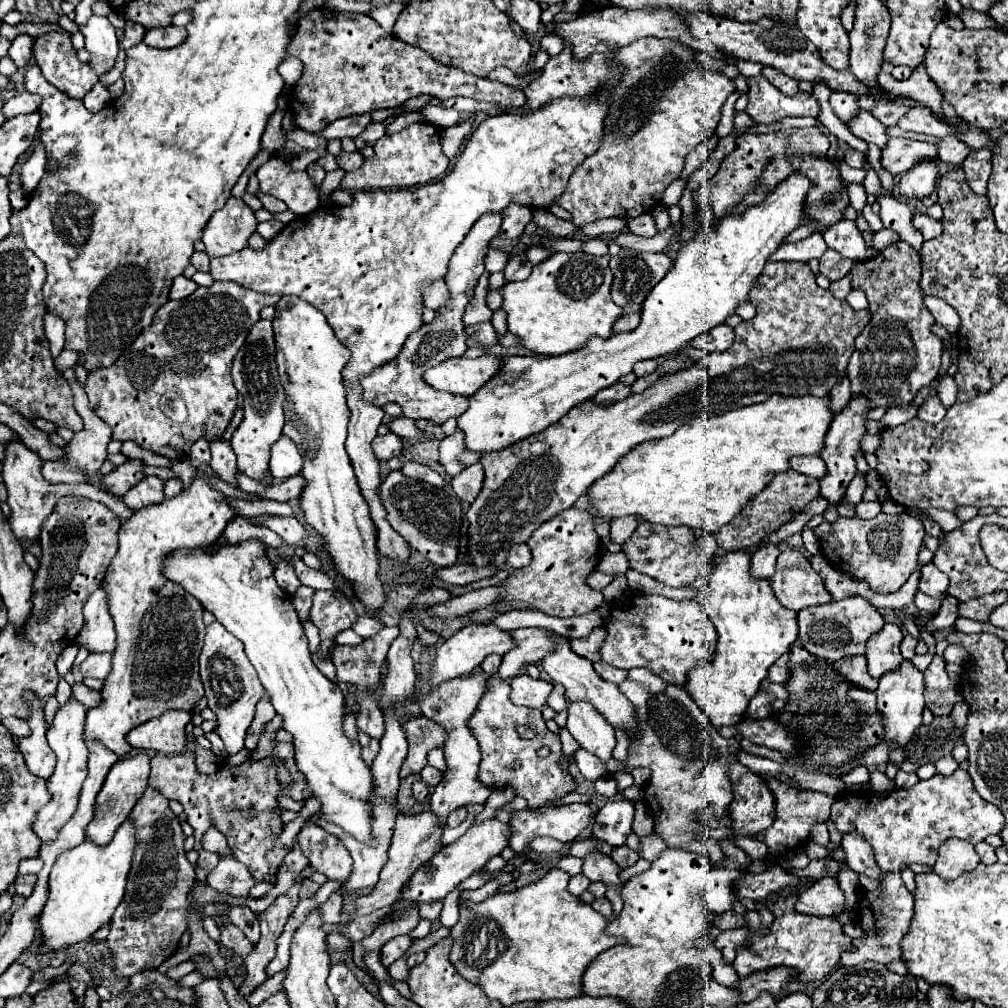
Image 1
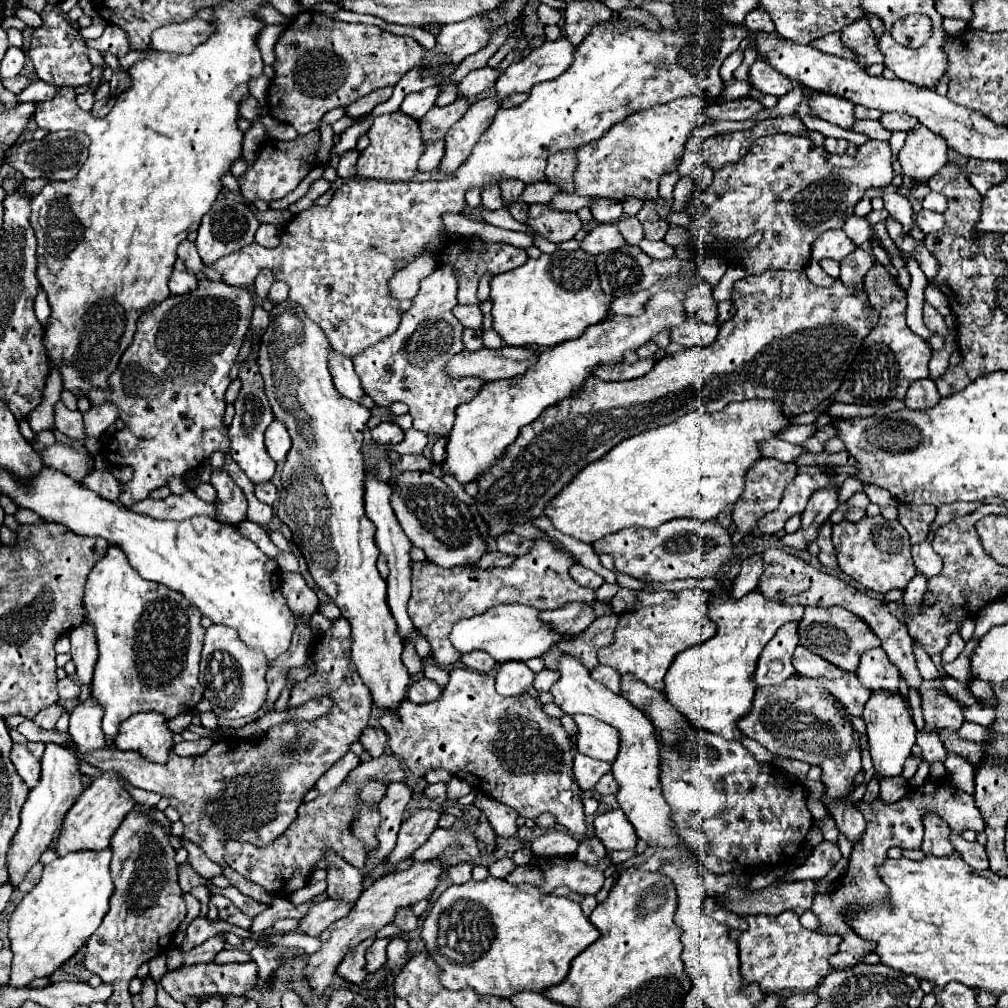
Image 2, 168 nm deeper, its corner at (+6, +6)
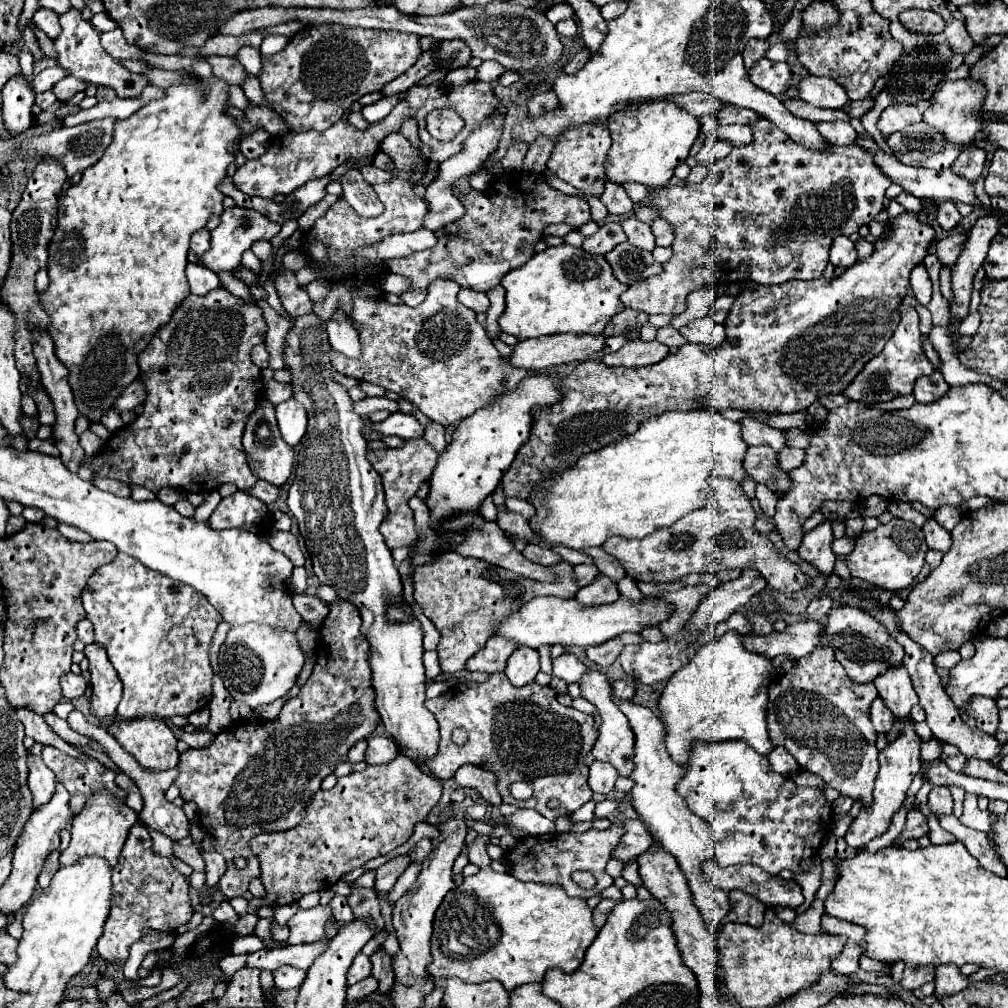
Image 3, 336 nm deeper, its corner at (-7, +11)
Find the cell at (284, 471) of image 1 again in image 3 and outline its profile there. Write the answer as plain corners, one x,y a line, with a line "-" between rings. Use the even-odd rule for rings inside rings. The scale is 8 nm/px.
286,400
276,406
276,418
278,418
282,438
288,444
296,446
302,440
302,436
306,434
308,418
306,418
304,406
296,400

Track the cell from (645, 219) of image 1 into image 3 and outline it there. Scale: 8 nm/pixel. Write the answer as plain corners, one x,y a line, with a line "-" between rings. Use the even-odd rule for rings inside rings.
630,216
630,218
622,220
622,230
624,230
630,244
634,244
642,250
648,250
648,252
654,250
654,234
652,234
648,224
644,224
644,222
636,220
634,216

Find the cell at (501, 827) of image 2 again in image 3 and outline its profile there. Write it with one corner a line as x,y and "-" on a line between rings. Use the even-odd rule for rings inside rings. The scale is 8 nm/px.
466,764
466,766
458,768
454,780
456,780
462,788
474,788
474,790
478,790
480,796
482,796
486,802
490,802
492,806
500,806
500,804
502,804
502,798
500,798
498,790
496,790
498,778
494,776
494,772
486,772
486,770
482,770
482,768
474,766
474,764
472,764
472,766

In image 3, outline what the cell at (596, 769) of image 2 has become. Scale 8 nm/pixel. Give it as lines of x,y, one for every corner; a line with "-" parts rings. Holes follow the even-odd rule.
592,762
590,766
590,776
588,776
588,786
592,788
592,792
600,792
600,794
608,794
614,790
614,782
618,778
618,772
614,766
606,764
606,762

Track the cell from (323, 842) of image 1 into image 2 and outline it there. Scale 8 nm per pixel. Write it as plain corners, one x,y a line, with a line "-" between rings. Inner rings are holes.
327,849
323,853
323,859
327,861
327,893
331,899
343,899
343,901
357,901
363,891
363,875
359,869
349,865
345,859
341,859
333,849

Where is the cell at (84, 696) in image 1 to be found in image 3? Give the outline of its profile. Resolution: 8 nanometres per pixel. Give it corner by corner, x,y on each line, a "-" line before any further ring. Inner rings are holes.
66,672
60,678
60,688
62,688
62,696
66,700
74,700
80,698
86,690
86,680
82,674
74,674
74,672

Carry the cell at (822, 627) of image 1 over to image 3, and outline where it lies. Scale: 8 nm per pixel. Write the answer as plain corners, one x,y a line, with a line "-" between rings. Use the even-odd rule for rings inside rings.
842,606
832,610
826,624
826,638
830,640
830,646
834,648
836,658
844,666
846,674
858,684
872,682
882,672
894,666
902,666
904,648
898,642
890,642
890,634
884,624
880,624
868,612
862,612
862,608

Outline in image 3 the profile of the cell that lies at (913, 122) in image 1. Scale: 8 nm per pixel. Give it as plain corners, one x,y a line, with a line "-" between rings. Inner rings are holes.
894,104
888,106
880,118
878,118
878,130
884,138
888,138
894,132
902,132
910,124
918,124
922,120
922,114
918,106
908,106
908,104

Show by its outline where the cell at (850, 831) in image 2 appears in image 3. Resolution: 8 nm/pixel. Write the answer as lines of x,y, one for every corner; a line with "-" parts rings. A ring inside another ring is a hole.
824,626
820,628
820,646
812,654
796,660
796,666
790,672
778,674
768,686
768,706
766,720
768,732
774,746
784,746
800,764
802,770
820,776
830,788
836,788
844,796
862,800
862,806
870,804
870,790
878,774
878,748
876,748
876,730
870,722
870,704
878,698
874,684
856,684
852,682
842,664
834,658
834,648
824,636

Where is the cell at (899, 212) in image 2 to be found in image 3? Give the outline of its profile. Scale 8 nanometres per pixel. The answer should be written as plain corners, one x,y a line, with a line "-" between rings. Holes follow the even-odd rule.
922,264
918,268
914,268
914,272
910,276
910,286
914,290
914,296
916,296
918,304
928,306
928,302
932,298
932,282
930,282
928,272
926,272
926,268

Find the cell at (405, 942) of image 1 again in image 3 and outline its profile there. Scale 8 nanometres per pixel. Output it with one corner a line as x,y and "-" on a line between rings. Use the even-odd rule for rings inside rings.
380,948
370,956
370,960
372,960
372,976
378,980
378,990
376,992
380,992
380,994
390,992
390,988
394,984
390,954
384,948

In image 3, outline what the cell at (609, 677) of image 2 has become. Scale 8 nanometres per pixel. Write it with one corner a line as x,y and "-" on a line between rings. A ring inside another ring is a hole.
618,680
612,684
612,694
618,698
618,700
630,700
634,696
634,688
630,688
626,682

